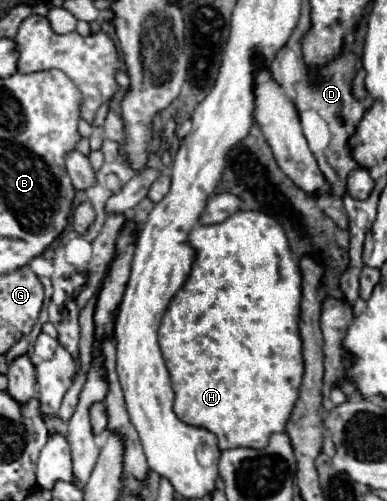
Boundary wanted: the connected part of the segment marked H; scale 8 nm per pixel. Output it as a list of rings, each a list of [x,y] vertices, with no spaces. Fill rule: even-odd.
[[[240,210],[234,216],[230,216],[228,220],[224,220],[222,224],[196,226],[190,232],[188,242],[198,250],[196,262],[192,266],[192,272],[190,272],[184,288],[178,290],[178,294],[168,304],[168,310],[166,310],[166,314],[160,322],[160,330],[158,330],[162,356],[170,370],[174,394],[176,394],[174,412],[182,422],[186,422],[190,426],[206,428],[208,432],[216,434],[218,446],[222,450],[236,448],[236,446],[246,446],[246,448],[254,448],[254,450],[266,448],[270,434],[284,430],[288,416],[292,414],[292,404],[296,404],[296,392],[300,390],[300,376],[304,376],[304,360],[300,356],[300,332],[298,332],[300,300],[302,300],[302,288],[300,288],[302,276],[300,276],[298,262],[294,260],[294,256],[288,248],[288,240],[286,240],[284,230],[280,228],[280,224],[272,216],[268,216],[264,212],[254,212],[254,210]]]

